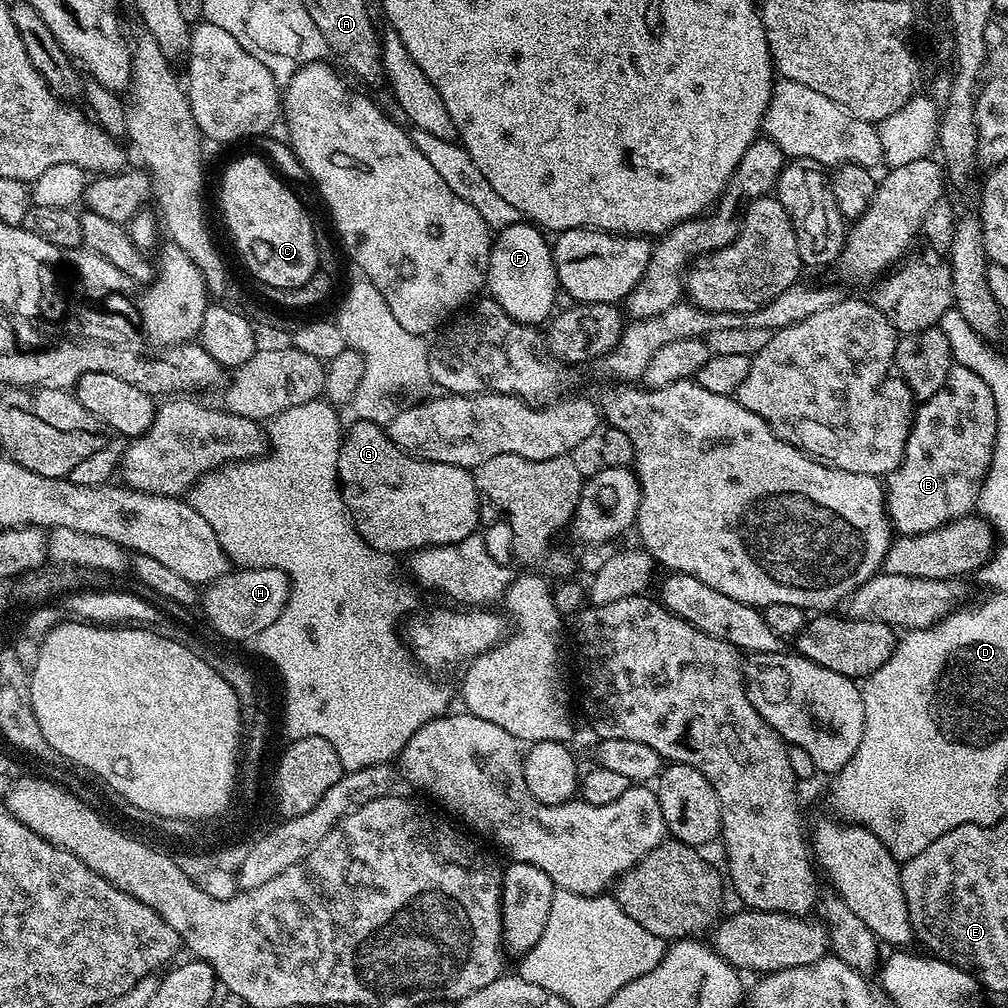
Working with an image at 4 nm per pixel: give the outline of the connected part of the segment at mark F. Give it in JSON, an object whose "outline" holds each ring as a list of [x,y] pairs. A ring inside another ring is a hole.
{"outline":[[[521,222],[499,229],[492,242],[492,253],[488,259],[487,295],[496,300],[498,306],[510,314],[510,318],[523,324],[543,325],[557,307],[556,263],[552,257],[552,244],[547,238],[537,225]]]}

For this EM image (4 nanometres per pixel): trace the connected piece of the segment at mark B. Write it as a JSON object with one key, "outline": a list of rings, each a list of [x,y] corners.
{"outline":[[[953,363],[942,390],[915,409],[902,462],[886,477],[888,518],[893,529],[902,536],[926,534],[969,515],[980,503],[980,491],[992,465],[995,437],[996,407],[990,386],[986,386],[974,370]]]}

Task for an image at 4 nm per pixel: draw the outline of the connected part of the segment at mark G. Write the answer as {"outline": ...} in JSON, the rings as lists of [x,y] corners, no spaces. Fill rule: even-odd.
{"outline":[[[357,420],[351,425],[353,428],[347,429],[346,435],[343,437],[340,453],[338,454],[338,474],[340,475],[340,483],[344,494],[344,504],[352,513],[352,519],[356,521],[356,528],[360,532],[360,537],[370,546],[374,546],[379,552],[390,552],[393,554],[411,554],[422,548],[435,548],[439,544],[456,544],[462,538],[473,535],[477,531],[476,528],[480,524],[480,504],[482,505],[482,497],[480,491],[476,489],[475,475],[469,469],[459,468],[453,464],[446,462],[430,462],[429,460],[418,460],[411,456],[409,452],[403,452],[394,441],[388,437],[387,431],[381,425],[370,422],[369,420]]]}

